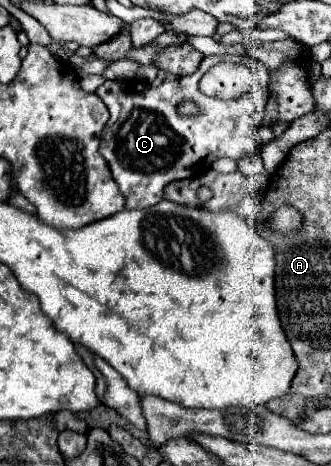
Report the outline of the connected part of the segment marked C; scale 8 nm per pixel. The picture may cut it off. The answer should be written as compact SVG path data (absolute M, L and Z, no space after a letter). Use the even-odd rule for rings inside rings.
M207 56L195 74L165 80L157 88L143 80L103 82L95 94L107 104L111 118L103 128L99 154L107 160L111 174L127 200L127 208L135 210L157 204L163 200L163 188L169 182L195 178L205 170L205 164L211 166L217 158L227 156L239 160L257 150L259 146L255 142L255 134L261 126L265 104L269 100L268 85L268 69L249 56ZM219 62L243 64L249 66L249 70L253 68L257 88L235 100L217 100L201 94L197 88L201 76ZM183 100L193 100L199 112L195 116L181 116L177 108Z

